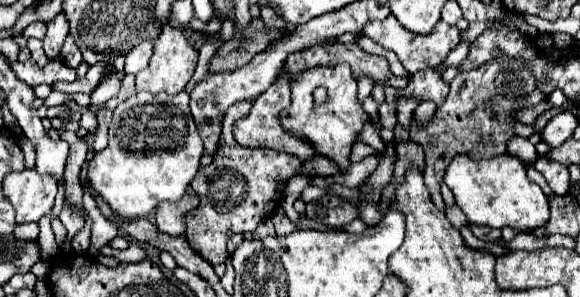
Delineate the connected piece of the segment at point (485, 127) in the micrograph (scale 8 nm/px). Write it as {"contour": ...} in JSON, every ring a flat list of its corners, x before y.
{"contour":[[499,56,475,70,459,72,451,80,451,92,447,100,437,108,433,120,427,126,417,128,413,120,409,134,411,140,425,152,423,178,431,192,431,200,439,210,447,208,441,198,441,182,453,156,463,152,471,154,471,158,489,158,503,154,507,150,507,142,515,136,515,112,525,108,525,100,535,88,535,76,529,70,527,62,511,56]]}

